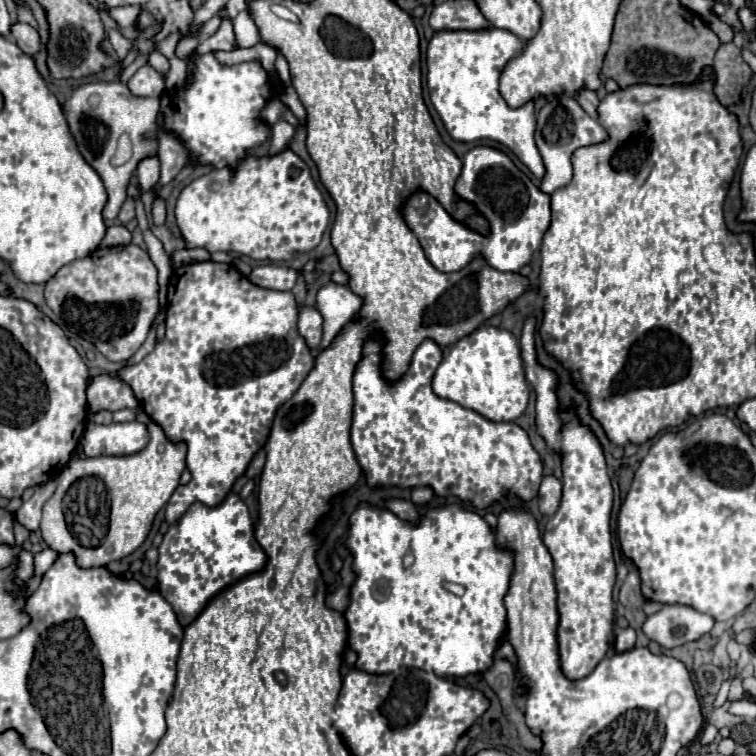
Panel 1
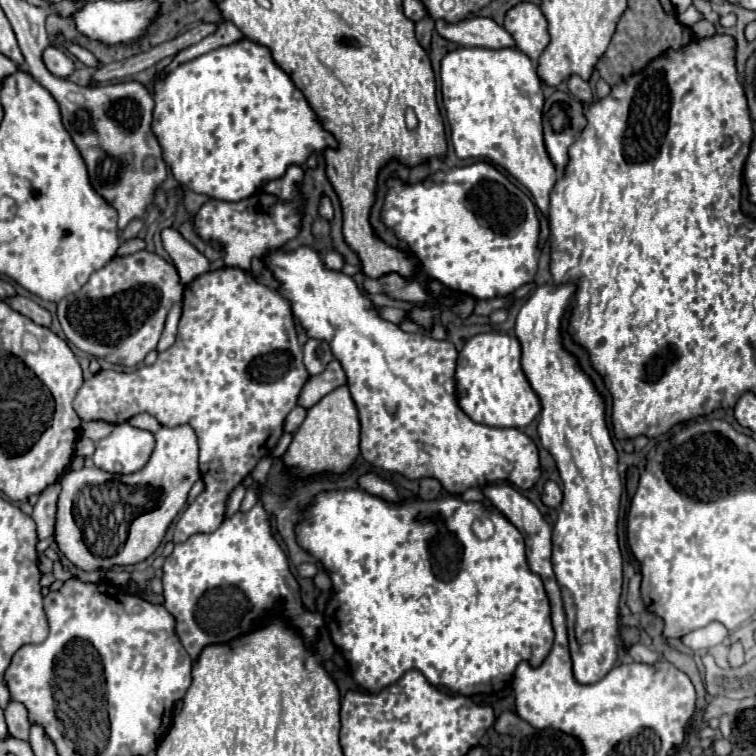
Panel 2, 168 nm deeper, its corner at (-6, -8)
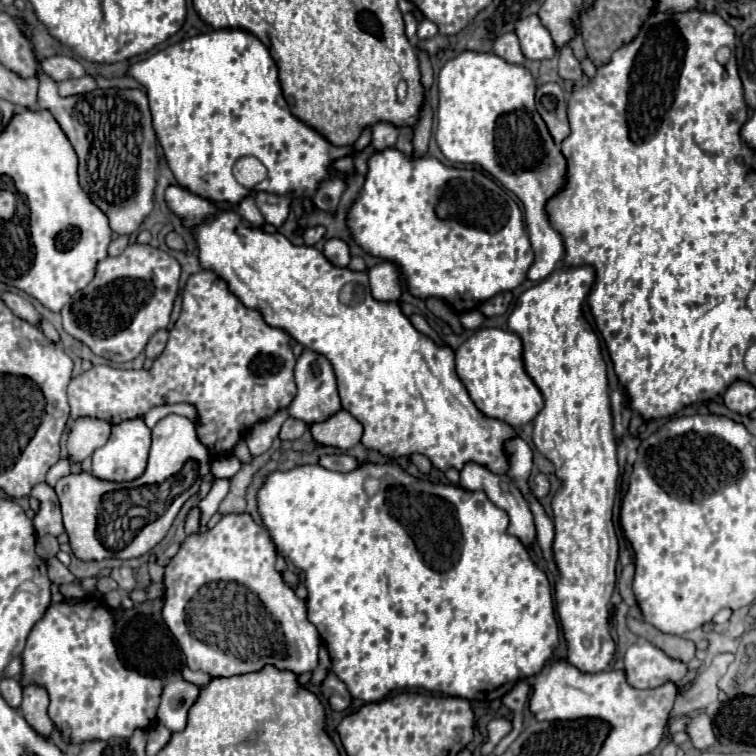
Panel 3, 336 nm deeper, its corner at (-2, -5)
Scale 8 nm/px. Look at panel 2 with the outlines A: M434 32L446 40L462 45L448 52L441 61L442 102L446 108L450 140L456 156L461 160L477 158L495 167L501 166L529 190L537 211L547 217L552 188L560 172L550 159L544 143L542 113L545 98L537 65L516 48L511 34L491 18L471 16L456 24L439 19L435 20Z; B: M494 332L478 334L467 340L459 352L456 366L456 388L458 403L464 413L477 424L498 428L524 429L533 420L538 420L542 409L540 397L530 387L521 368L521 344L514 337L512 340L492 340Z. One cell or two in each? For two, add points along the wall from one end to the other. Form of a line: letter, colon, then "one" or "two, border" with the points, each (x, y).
A: two, border (462, 46), (479, 46), (492, 49), (515, 47)
B: one

